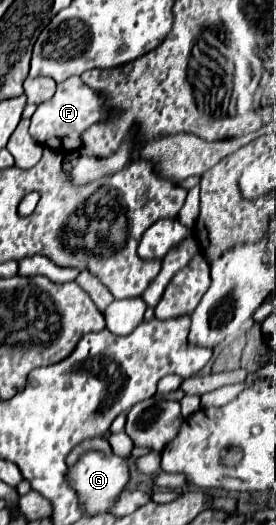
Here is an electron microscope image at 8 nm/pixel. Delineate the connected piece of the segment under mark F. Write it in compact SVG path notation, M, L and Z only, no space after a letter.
M78 76L68 78L66 82L58 84L56 94L48 100L42 102L34 116L32 116L32 124L30 124L30 136L50 148L50 150L62 150L62 152L74 152L80 150L82 146L82 134L98 124L98 122L108 122L108 106L104 106L104 100L100 100L100 94L94 92L92 88L88 88Z

